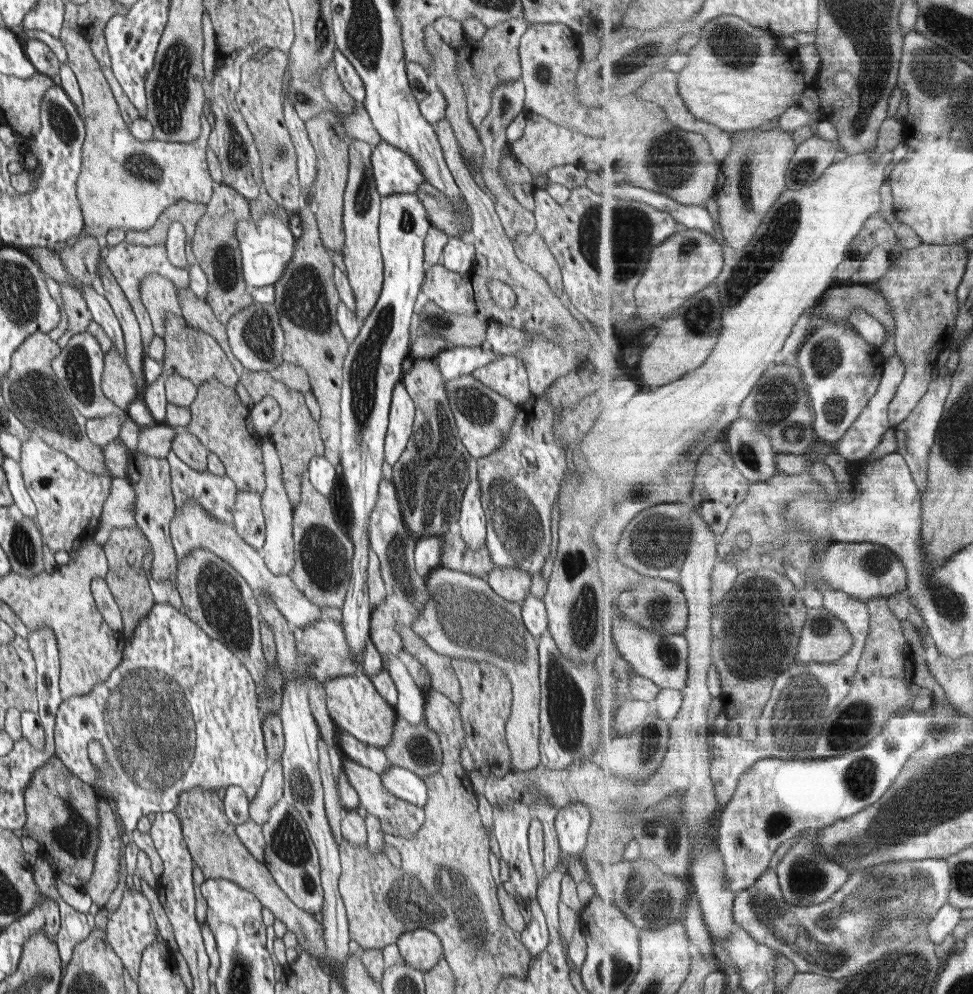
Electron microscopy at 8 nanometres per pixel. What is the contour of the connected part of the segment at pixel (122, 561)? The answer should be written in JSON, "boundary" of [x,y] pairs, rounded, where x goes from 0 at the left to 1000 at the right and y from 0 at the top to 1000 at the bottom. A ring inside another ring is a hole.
{"boundary":[[[142,529],[116,532],[112,542],[105,547],[112,567],[108,584],[121,613],[124,614],[124,621],[126,622],[125,637],[128,642],[135,642],[141,628],[154,618],[159,608],[156,595],[154,595],[154,588],[150,582],[150,576],[148,576],[148,567],[146,566],[151,553],[148,549],[152,551],[154,547],[150,545],[150,538],[148,539],[147,533]],[[146,540],[148,540],[148,545],[146,545]]]}

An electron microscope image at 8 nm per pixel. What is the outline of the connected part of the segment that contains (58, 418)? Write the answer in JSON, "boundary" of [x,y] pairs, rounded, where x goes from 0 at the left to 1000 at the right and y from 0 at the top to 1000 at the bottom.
{"boundary":[[[38,333],[29,338],[25,345],[12,356],[11,370],[2,381],[1,396],[4,405],[29,431],[57,453],[66,455],[78,464],[88,475],[114,479],[109,472],[107,452],[99,449],[88,439],[86,429],[76,422],[76,414],[67,405],[65,390],[61,387],[52,370],[53,362],[62,357],[64,350],[51,340],[49,335]]]}

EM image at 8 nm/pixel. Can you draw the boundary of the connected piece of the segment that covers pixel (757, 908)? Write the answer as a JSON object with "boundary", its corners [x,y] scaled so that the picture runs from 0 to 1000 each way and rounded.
{"boundary":[[[974,864],[920,866],[883,874],[853,905],[837,911],[820,912],[809,904],[802,879],[791,874],[775,891],[761,896],[755,921],[772,944],[787,950],[791,958],[802,958],[813,963],[822,976],[855,984],[869,984],[886,978],[898,966],[904,966],[923,954],[929,956],[930,952],[925,950],[946,948],[948,943],[954,943],[955,931],[961,922],[978,907],[979,892],[978,869]]]}

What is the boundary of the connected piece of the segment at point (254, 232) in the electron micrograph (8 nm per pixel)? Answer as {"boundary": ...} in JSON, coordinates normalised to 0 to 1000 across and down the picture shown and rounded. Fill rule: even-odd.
{"boundary":[[[279,203],[279,206],[265,214],[266,221],[261,220],[261,215],[258,221],[249,220],[244,225],[243,239],[248,252],[248,270],[256,290],[269,290],[286,284],[300,262],[305,239],[296,229],[298,215],[287,205]]]}

